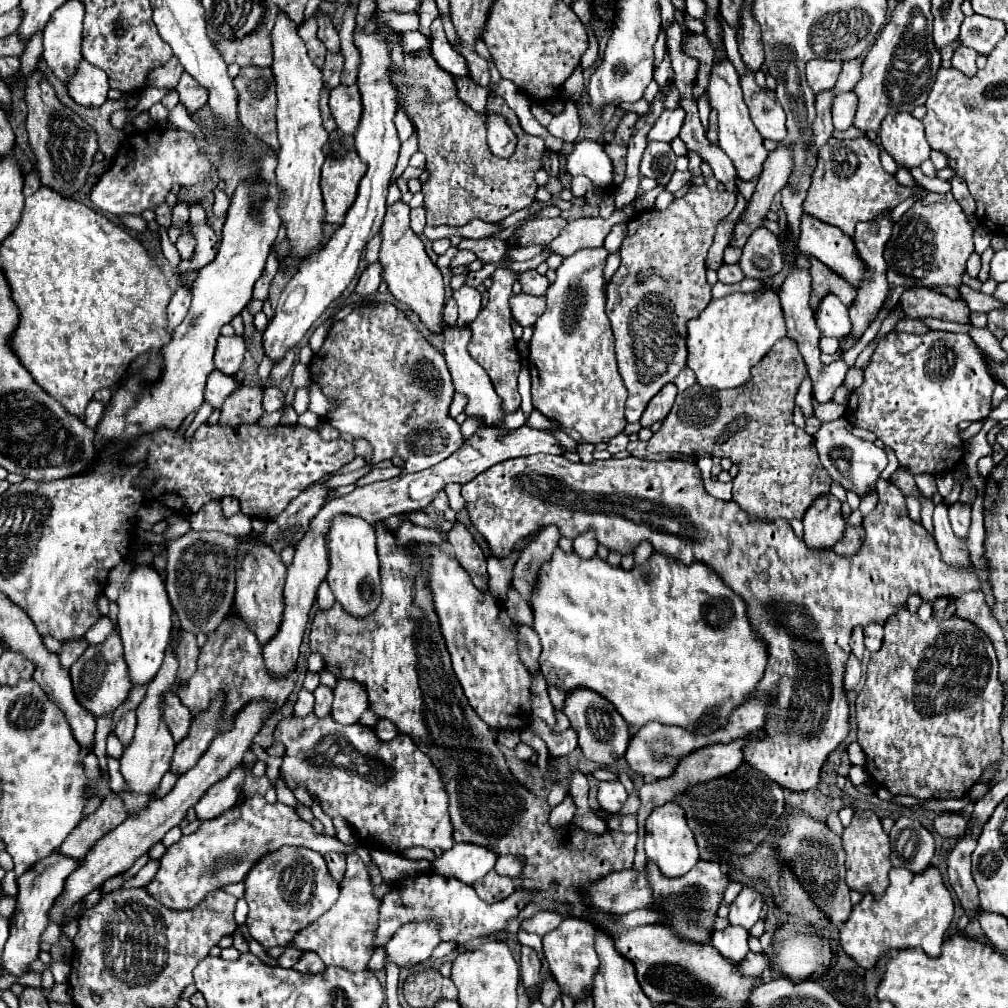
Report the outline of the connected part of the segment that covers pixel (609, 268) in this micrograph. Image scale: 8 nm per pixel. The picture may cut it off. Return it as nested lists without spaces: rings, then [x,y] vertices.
[[[612,252],[612,254],[608,256],[606,268],[604,268],[604,278],[606,278],[606,280],[610,280],[610,278],[612,278],[612,274],[618,270],[618,266],[620,266],[620,252]]]

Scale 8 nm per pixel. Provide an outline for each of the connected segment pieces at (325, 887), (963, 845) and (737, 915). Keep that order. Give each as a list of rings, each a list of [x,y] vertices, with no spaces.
[[[282,848],[260,860],[246,876],[246,896],[244,900],[250,906],[248,912],[248,934],[260,942],[266,950],[272,946],[286,948],[294,936],[328,912],[338,900],[338,882],[330,876],[322,856],[314,856],[314,864],[296,854],[296,848]]]
[[[974,824],[970,832],[962,836],[948,854],[948,882],[970,918],[974,918],[972,912],[978,912],[978,888],[970,874],[970,854],[976,848],[980,830],[982,828]]]
[[[742,888],[738,898],[730,904],[728,922],[732,926],[742,926],[750,930],[760,918],[760,910],[762,910],[762,894],[758,894],[752,888]]]

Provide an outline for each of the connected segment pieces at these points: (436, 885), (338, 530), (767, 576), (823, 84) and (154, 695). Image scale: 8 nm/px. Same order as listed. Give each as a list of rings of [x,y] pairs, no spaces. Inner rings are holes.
[[[422,874],[416,878],[414,884],[416,884],[416,890],[412,890],[414,896],[408,896],[410,906],[406,906],[406,910],[384,910],[384,908],[378,910],[380,918],[376,926],[374,948],[386,946],[386,942],[396,934],[396,930],[410,922],[434,920],[440,928],[442,942],[456,942],[456,946],[464,946],[474,938],[496,936],[500,932],[506,932],[508,920],[518,916],[518,908],[516,908],[516,902],[520,900],[518,892],[496,904],[486,904],[484,900],[480,900],[472,886],[462,884],[460,880],[454,880],[454,878],[444,878],[438,874]]]
[[[346,514],[336,516],[328,532],[328,548],[330,548],[330,572],[326,576],[326,582],[336,602],[350,616],[356,616],[356,618],[368,616],[380,604],[380,576],[378,576],[374,526],[358,516],[354,518]]]
[[[534,454],[528,458],[498,462],[462,486],[466,512],[474,528],[486,538],[492,554],[498,558],[508,556],[522,538],[530,536],[538,528],[544,528],[546,524],[558,524],[560,534],[572,540],[582,532],[594,530],[598,542],[608,550],[632,554],[644,538],[654,546],[656,552],[668,554],[682,564],[702,562],[714,570],[722,582],[746,602],[750,628],[768,650],[764,676],[750,692],[750,698],[770,696],[776,706],[770,710],[770,718],[766,718],[762,730],[764,736],[744,744],[744,762],[758,772],[764,772],[778,786],[794,792],[810,790],[820,782],[822,764],[850,732],[844,668],[852,630],[856,626],[864,628],[872,622],[884,624],[888,618],[898,614],[910,594],[918,594],[924,602],[934,602],[936,598],[952,600],[962,592],[980,590],[974,566],[956,570],[940,560],[936,540],[924,530],[922,524],[916,524],[908,518],[906,498],[896,484],[880,478],[876,492],[878,506],[870,516],[864,518],[866,540],[858,554],[844,558],[832,550],[808,550],[804,541],[794,534],[789,522],[784,519],[750,520],[746,512],[738,508],[738,504],[716,500],[704,490],[698,466],[680,460],[654,462],[628,456],[624,460],[610,458],[594,460],[592,464],[574,464],[564,456]]]
[[[810,60],[806,64],[806,80],[816,94],[822,90],[832,90],[840,70],[842,70],[840,60]]]
[[[178,628],[172,630],[172,638],[170,644],[166,648],[164,654],[164,662],[158,670],[158,674],[154,676],[154,680],[148,684],[146,690],[146,698],[140,702],[140,706],[136,708],[136,718],[138,718],[138,726],[136,726],[136,734],[134,740],[124,748],[124,754],[120,758],[120,770],[122,776],[126,780],[126,786],[130,788],[130,792],[120,794],[128,812],[138,812],[138,808],[146,808],[146,804],[152,798],[152,792],[158,788],[162,776],[168,772],[170,768],[170,756],[174,754],[174,740],[172,734],[164,722],[164,704],[162,704],[162,696],[168,690],[174,690],[178,680],[176,680],[176,672],[178,672],[178,658],[176,658],[176,644],[174,644],[174,636],[180,636]]]

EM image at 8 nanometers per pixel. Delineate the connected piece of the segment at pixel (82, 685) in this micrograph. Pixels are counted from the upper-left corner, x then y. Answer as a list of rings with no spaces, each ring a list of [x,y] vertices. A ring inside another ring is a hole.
[[[112,632],[106,642],[98,644],[98,646],[88,646],[86,652],[80,656],[80,660],[76,664],[72,664],[70,668],[70,678],[72,678],[72,686],[74,686],[74,696],[76,700],[94,716],[108,716],[112,714],[128,696],[132,684],[126,676],[126,664],[122,660],[122,642],[118,640],[118,634]]]

